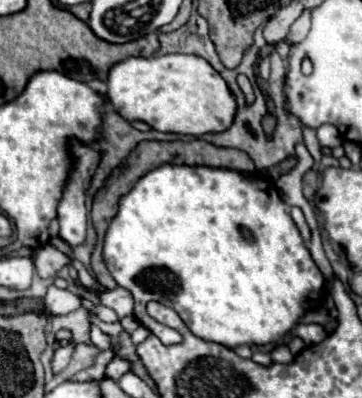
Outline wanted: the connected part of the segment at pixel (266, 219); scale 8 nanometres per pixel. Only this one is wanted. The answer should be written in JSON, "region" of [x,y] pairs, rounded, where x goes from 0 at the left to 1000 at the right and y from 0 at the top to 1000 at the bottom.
{"region":[[[453,412],[442,422],[414,427],[398,447],[387,447],[376,457],[376,467],[331,503],[331,528],[315,543],[298,583],[293,583],[293,603],[287,603],[287,653],[293,668],[309,688],[309,698],[326,709],[326,719],[354,724],[376,754],[370,764],[370,794],[376,804],[403,819],[431,849],[442,849],[448,864],[497,864],[503,849],[492,834],[470,829],[470,824],[442,824],[431,804],[420,804],[420,794],[403,784],[403,764],[431,754],[448,759],[470,774],[481,774],[497,799],[508,804],[508,814],[530,829],[536,844],[569,854],[569,859],[597,859],[613,864],[624,874],[652,874],[652,869],[735,869],[751,859],[768,859],[790,834],[801,834],[840,794],[845,784],[867,779],[895,744],[895,719],[901,719],[901,698],[884,683],[884,673],[873,668],[873,658],[862,653],[807,543],[796,538],[796,518],[785,513],[785,503],[773,497],[762,467],[729,447],[707,447],[702,457],[680,457],[663,432],[624,432],[624,427],[591,427],[591,422],[569,422],[569,417],[475,417],[475,412]]]}

